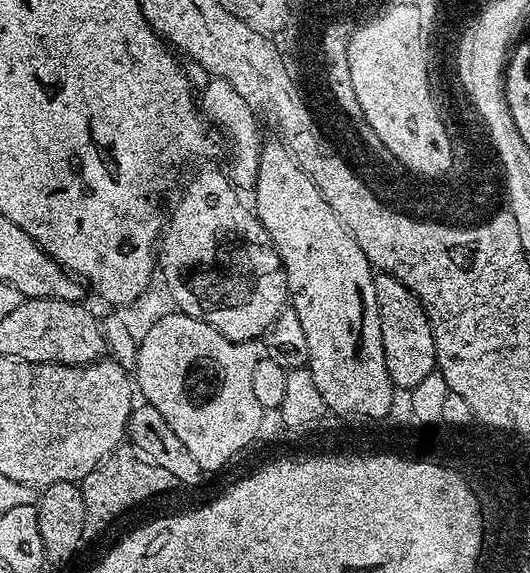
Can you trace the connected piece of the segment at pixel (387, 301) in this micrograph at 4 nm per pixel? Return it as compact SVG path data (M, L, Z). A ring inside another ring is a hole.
M387 274L377 275L376 297L380 307L386 370L397 389L411 390L414 386L418 386L418 382L422 382L422 378L426 378L426 374L430 374L436 368L432 323L428 321L428 315L420 305L420 299L398 278Z

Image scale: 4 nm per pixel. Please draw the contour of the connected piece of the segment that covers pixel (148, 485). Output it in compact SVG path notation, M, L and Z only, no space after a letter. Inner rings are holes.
M124 446L116 448L97 468L90 470L90 474L86 474L84 479L79 481L87 527L100 528L103 524L110 523L115 516L122 515L127 508L132 508L151 496L160 496L172 487L177 487L177 484L170 470L162 470L162 466L144 459L135 450L129 450Z

